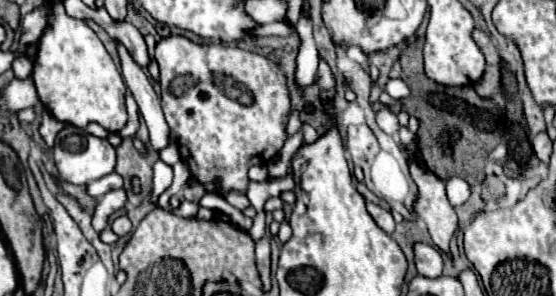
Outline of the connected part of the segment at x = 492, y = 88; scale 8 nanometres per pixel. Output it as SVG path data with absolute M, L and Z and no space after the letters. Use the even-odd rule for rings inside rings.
M474 30L472 38L480 46L480 50L484 54L484 60L486 60L486 68L484 68L482 78L478 82L474 82L472 86L480 96L490 98L494 94L500 94L500 90L502 90L500 88L500 54L494 48L494 44L492 44L492 40L486 32Z

